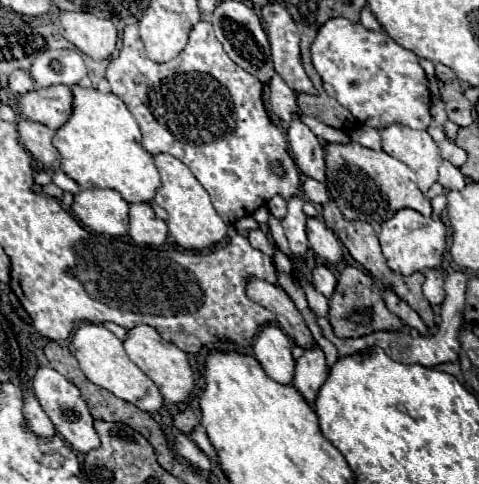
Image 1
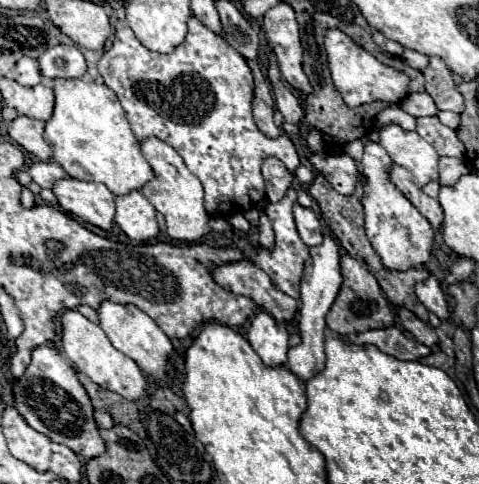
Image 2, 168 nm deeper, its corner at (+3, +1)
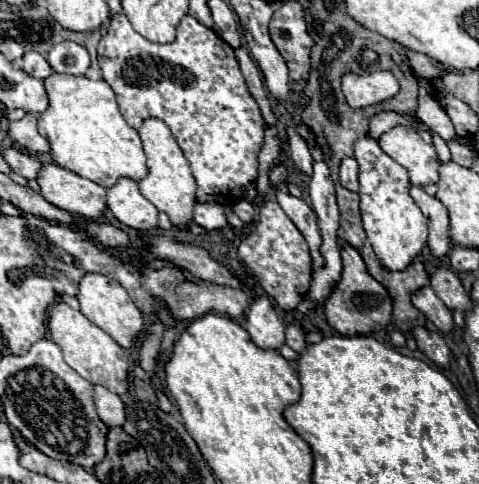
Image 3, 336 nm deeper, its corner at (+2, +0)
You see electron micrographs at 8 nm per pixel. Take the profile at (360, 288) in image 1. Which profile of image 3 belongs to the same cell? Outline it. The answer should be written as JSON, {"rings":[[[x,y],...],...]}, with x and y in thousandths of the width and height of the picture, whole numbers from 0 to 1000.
{"rings":[[[714,504],[710,525],[714,525],[714,566],[676,624],[676,649],[685,669],[718,694],[781,690],[806,678],[818,661],[818,620],[806,595],[768,566],[760,537],[743,512],[735,512],[731,504]]]}

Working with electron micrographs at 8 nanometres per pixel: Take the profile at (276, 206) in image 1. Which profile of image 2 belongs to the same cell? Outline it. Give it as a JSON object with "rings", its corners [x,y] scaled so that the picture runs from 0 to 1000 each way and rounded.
{"rings":[[[557,324],[545,341],[545,357],[557,382],[557,411],[562,419],[578,419],[591,411],[595,395],[608,386],[612,357],[595,349],[595,341],[578,324]]]}

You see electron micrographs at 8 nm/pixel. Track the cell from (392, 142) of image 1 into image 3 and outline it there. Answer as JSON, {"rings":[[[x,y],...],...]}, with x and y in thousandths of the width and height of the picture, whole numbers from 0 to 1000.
{"rings":[[[823,260],[802,273],[789,293],[814,326],[856,355],[860,380],[889,384],[914,376],[914,318],[860,260]]]}

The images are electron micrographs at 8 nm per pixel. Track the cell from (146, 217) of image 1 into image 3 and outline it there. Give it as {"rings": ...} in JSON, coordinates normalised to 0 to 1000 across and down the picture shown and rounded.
{"rings":[[[246,368],[246,376],[225,388],[221,417],[234,442],[271,471],[313,475],[330,463],[326,426],[292,401],[288,376],[276,368]]]}

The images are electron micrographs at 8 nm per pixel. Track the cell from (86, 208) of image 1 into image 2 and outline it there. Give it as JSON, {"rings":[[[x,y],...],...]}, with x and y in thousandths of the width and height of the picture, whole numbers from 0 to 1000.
{"rings":[[[140,366],[111,382],[111,399],[119,403],[132,436],[215,477],[228,477],[236,469],[240,403],[223,390],[223,382]]]}

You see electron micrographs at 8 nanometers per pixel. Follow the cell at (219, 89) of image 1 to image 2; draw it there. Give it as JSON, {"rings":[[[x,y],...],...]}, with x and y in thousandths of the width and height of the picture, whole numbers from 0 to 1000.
{"rings":[[[395,35],[390,52],[395,52],[395,68],[390,68],[386,85],[382,85],[361,110],[336,114],[336,110],[319,110],[319,105],[311,105],[307,97],[299,97],[299,93],[290,89],[290,81],[282,76],[282,68],[273,64],[273,56],[269,56],[265,43],[244,43],[236,93],[232,93],[232,101],[223,101],[223,105],[215,110],[215,118],[207,122],[207,151],[211,151],[211,159],[219,163],[219,176],[223,176],[228,184],[236,184],[240,196],[248,200],[248,209],[253,209],[261,233],[265,233],[265,246],[269,246],[269,254],[273,254],[273,267],[278,267],[278,275],[282,275],[282,283],[286,283],[290,291],[303,291],[303,287],[311,287],[311,283],[328,283],[328,287],[344,291],[349,300],[357,300],[357,304],[382,324],[390,349],[395,349],[403,362],[415,366],[415,374],[420,374],[420,382],[424,382],[424,390],[428,390],[428,432],[432,432],[432,440],[436,440],[441,448],[478,452],[478,448],[486,448],[486,444],[495,444],[495,440],[511,440],[511,436],[537,428],[537,419],[553,407],[553,378],[549,378],[549,366],[545,366],[545,333],[549,333],[553,324],[562,324],[562,320],[582,324],[608,357],[616,357],[616,349],[628,341],[628,333],[624,333],[624,320],[620,320],[616,300],[608,295],[608,287],[603,287],[599,279],[587,279],[587,283],[566,287],[566,283],[553,283],[553,279],[541,271],[541,262],[532,258],[528,229],[524,229],[524,213],[528,213],[528,155],[524,155],[524,143],[520,143],[516,126],[511,126],[499,110],[486,110],[486,101],[478,101],[478,93],[470,93],[470,81],[466,81],[461,72],[445,68],[436,56],[428,56],[411,35]]]}

